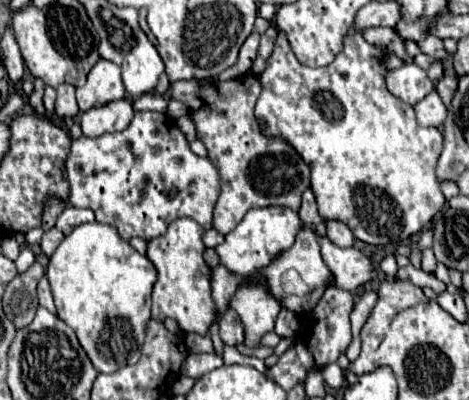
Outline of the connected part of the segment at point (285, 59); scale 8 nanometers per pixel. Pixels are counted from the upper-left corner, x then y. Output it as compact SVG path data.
M280 32L268 66L260 74L262 94L254 110L264 124L264 134L288 140L312 168L312 192L320 216L324 220L344 222L358 240L372 246L408 242L408 238L428 226L446 204L440 182L434 176L436 160L444 148L444 136L438 128L418 126L414 108L384 88L384 72L386 66L380 60L378 48L368 44L360 32L350 32L344 38L342 52L332 64L322 68L300 64L286 36Z

